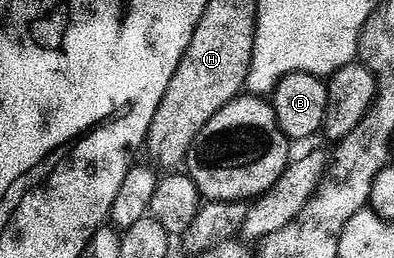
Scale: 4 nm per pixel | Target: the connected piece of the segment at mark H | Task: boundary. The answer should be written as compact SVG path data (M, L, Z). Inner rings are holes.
M201 25L196 29L146 134L146 148L164 171L177 170L187 162L191 147L208 120L219 116L224 105L247 86L253 61L254 33L208 26Z

